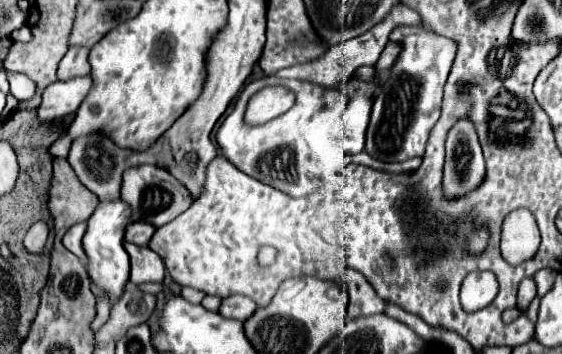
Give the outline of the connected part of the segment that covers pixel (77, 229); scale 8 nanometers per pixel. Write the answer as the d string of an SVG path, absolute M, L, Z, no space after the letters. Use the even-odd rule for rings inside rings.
M77 223L77 225L73 225L73 227L65 233L65 237L63 237L63 245L65 245L71 253L75 253L75 255L87 265L87 255L85 255L85 249L83 249L83 235L85 235L85 231L87 231L87 223Z

